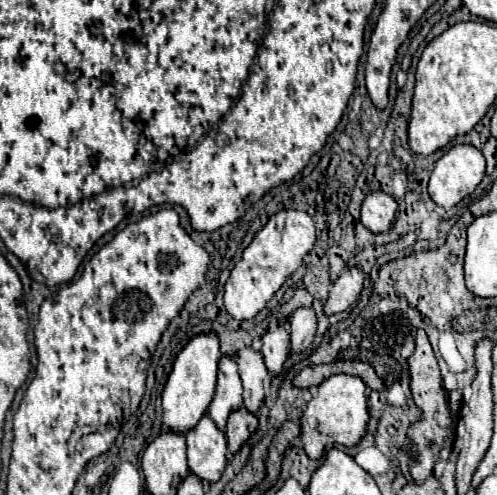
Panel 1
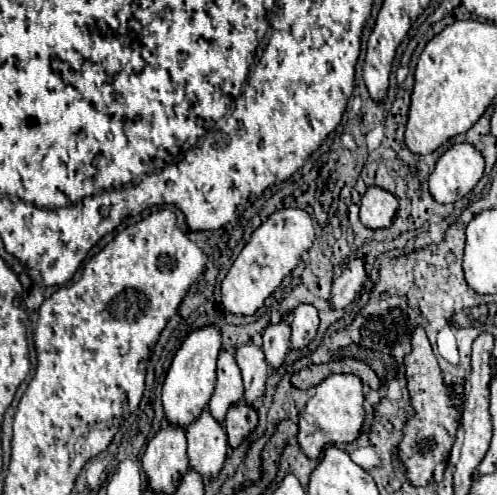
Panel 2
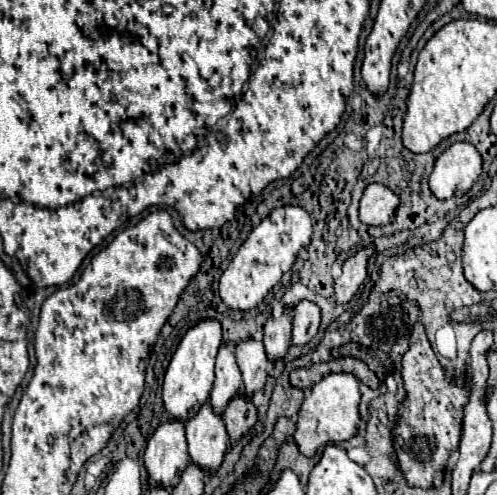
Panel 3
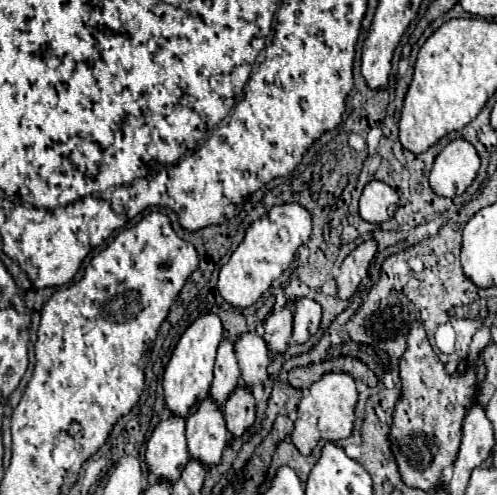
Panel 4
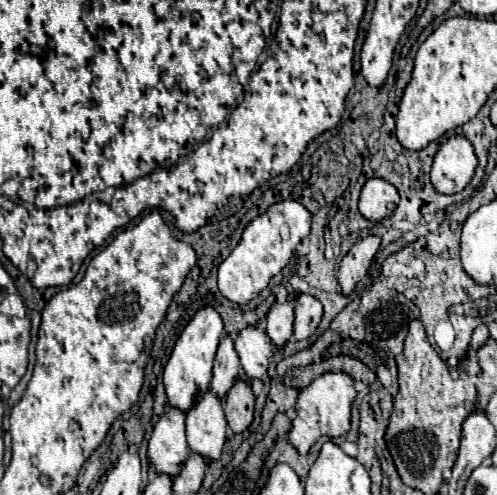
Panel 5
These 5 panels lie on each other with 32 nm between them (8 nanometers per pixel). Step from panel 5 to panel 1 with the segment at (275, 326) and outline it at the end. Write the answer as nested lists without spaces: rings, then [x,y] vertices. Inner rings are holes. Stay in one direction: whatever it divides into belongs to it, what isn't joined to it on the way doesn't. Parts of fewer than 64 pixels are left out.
[[[276,326],[262,336],[262,342],[264,342],[262,344],[262,356],[264,356],[266,368],[274,376],[278,376],[286,356],[290,354],[290,332],[286,326]]]

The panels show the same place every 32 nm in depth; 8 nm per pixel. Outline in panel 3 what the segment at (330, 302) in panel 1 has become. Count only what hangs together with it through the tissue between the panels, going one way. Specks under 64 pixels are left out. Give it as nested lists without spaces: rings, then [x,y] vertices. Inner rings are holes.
[[[368,244],[368,246],[362,246],[354,256],[350,256],[342,264],[342,274],[340,278],[336,278],[336,294],[334,294],[336,302],[344,304],[352,300],[352,296],[356,294],[356,290],[366,278],[366,266],[372,254],[374,254],[374,246]]]

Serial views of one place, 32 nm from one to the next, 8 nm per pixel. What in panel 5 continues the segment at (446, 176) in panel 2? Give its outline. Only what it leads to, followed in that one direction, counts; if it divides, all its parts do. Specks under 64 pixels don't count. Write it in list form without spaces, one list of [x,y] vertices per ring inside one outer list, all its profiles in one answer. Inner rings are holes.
[[[454,134],[438,148],[430,170],[430,180],[442,194],[460,192],[470,182],[476,164],[478,160],[468,138],[464,134]]]

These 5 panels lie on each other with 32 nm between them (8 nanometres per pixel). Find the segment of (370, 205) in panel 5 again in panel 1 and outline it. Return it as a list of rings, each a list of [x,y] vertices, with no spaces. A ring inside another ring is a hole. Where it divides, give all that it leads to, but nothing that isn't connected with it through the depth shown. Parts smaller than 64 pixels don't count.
[[[372,190],[362,202],[360,222],[372,232],[386,232],[394,224],[396,210],[398,210],[398,204],[390,194],[382,190]]]

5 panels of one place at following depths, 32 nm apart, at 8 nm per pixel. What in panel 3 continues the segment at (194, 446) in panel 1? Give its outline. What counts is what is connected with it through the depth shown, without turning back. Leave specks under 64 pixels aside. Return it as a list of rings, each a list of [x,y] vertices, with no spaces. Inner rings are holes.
[[[204,402],[202,408],[192,418],[188,418],[186,438],[190,460],[204,472],[216,470],[222,464],[222,456],[228,450],[230,438],[224,418],[214,412],[210,402]]]

